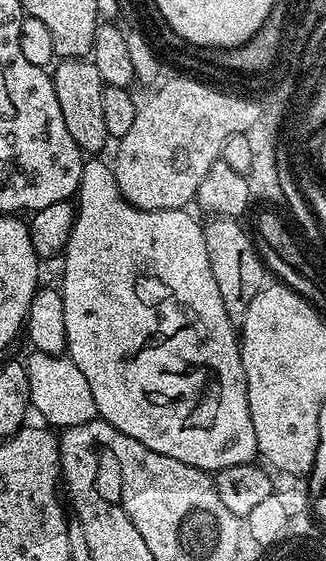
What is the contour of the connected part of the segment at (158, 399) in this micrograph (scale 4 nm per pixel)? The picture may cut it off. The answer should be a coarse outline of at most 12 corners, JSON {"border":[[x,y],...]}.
{"border":[[84,162],[61,294],[98,418],[255,463],[204,224]]}

